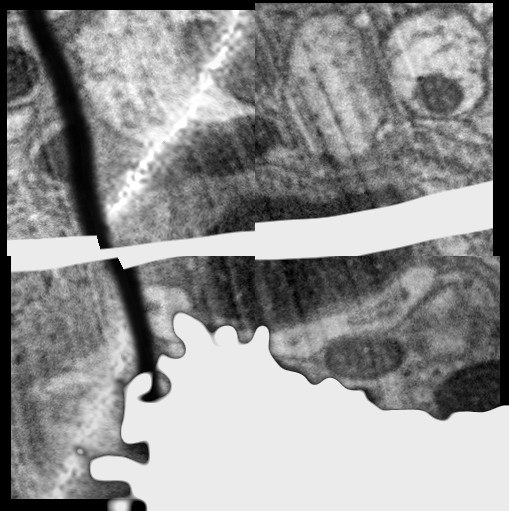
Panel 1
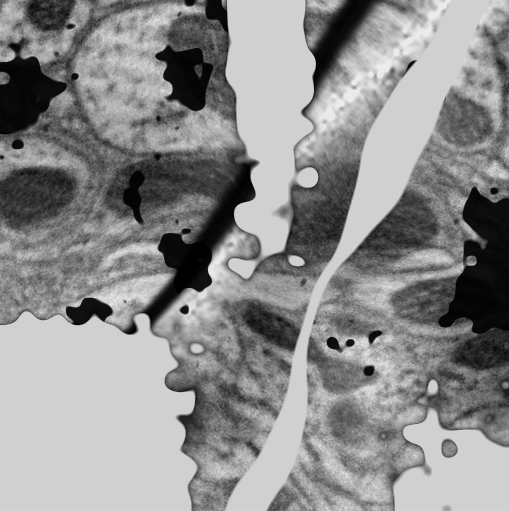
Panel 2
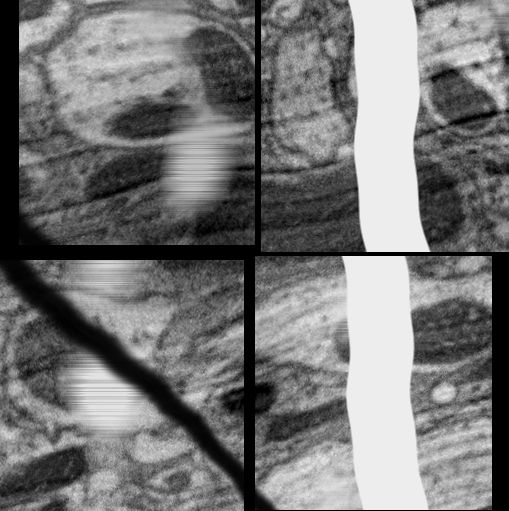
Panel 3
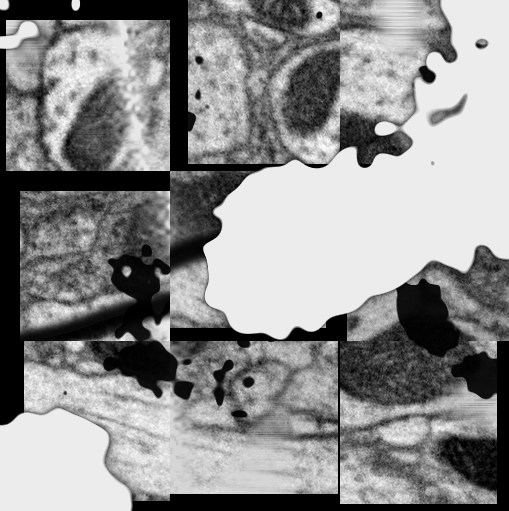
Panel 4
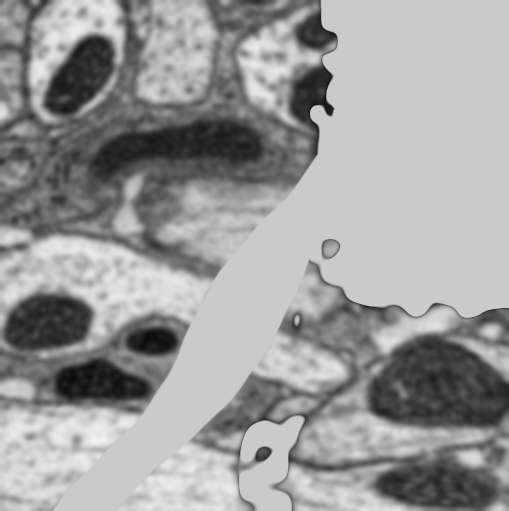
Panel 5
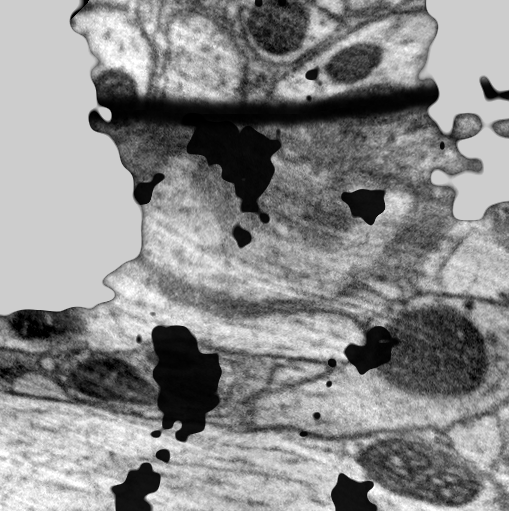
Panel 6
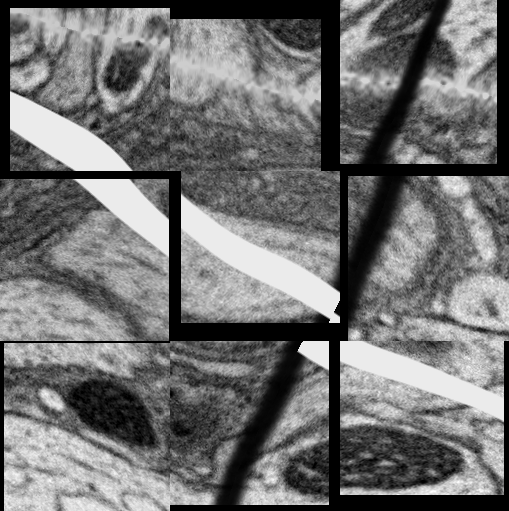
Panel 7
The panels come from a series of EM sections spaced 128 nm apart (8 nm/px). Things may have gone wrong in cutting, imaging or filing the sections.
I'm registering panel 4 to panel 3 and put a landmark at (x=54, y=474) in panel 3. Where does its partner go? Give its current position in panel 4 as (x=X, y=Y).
(x=442, y=457)

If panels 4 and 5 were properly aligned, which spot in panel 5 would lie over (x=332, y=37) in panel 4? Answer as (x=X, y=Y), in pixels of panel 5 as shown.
(x=287, y=8)

